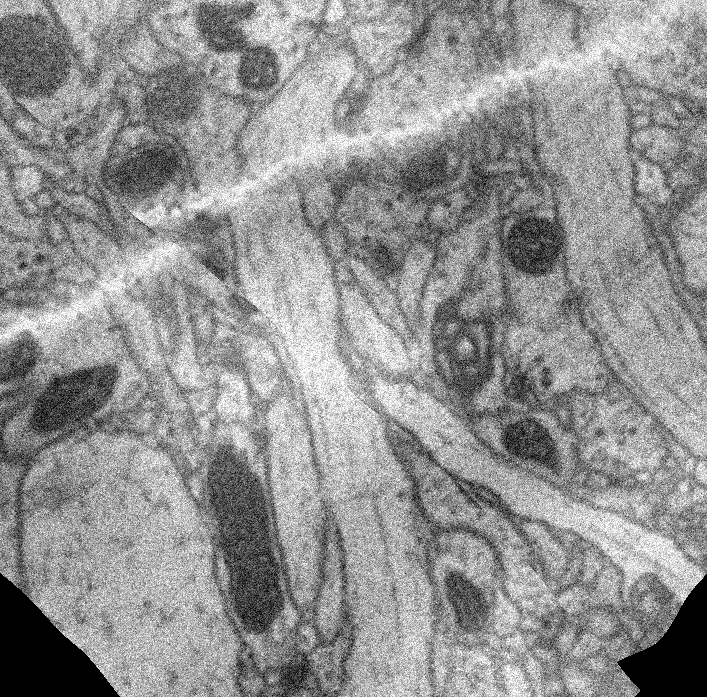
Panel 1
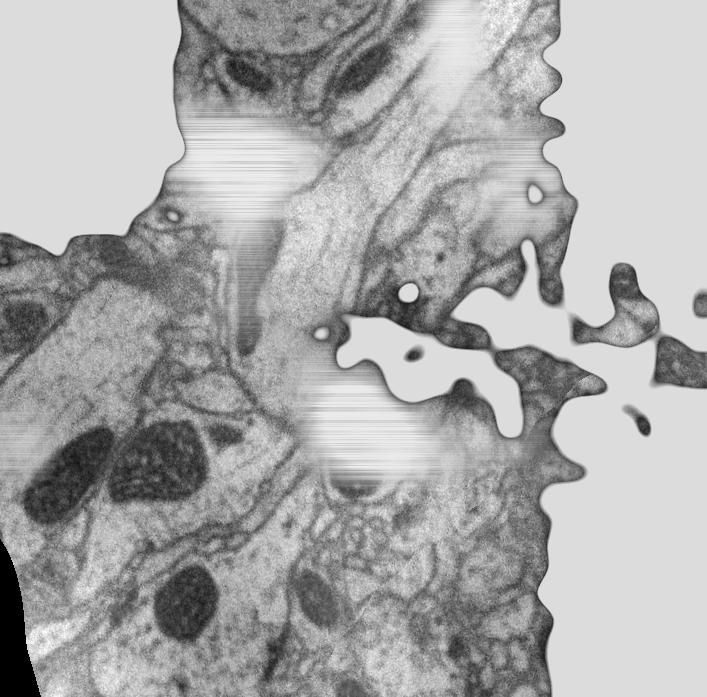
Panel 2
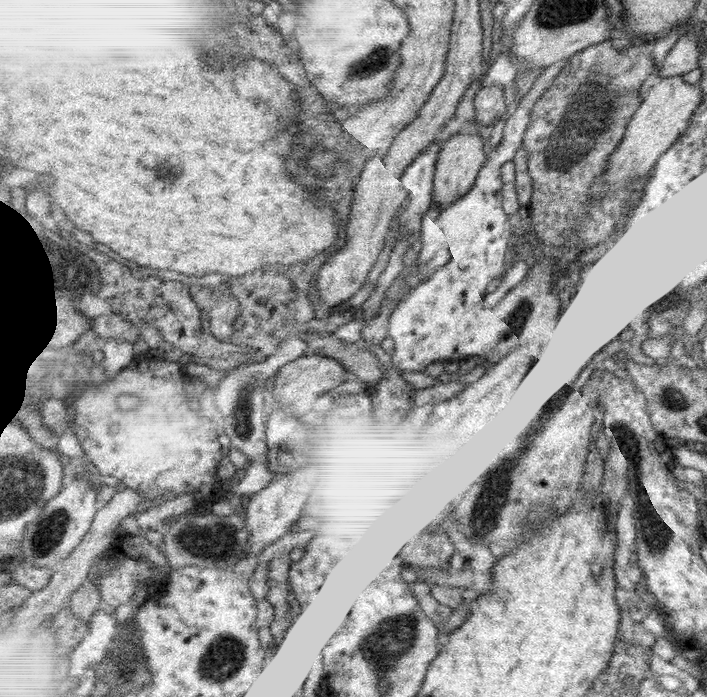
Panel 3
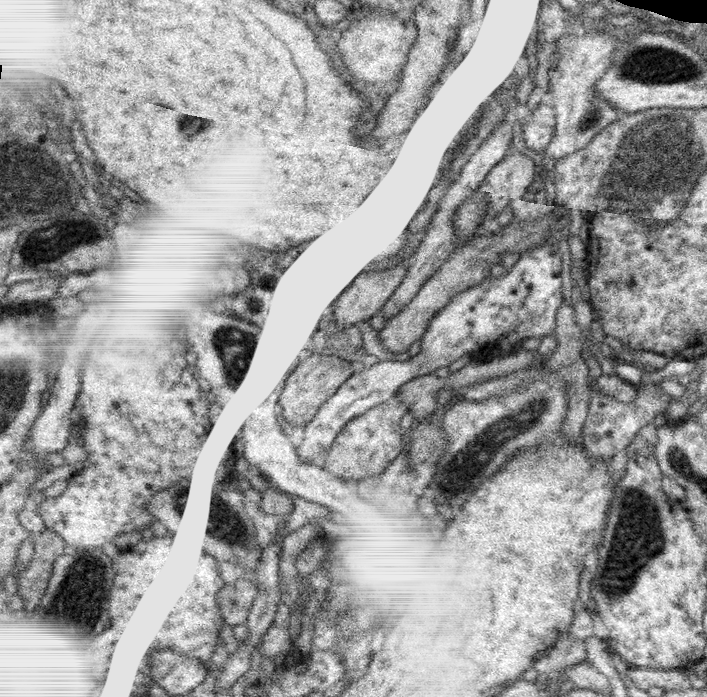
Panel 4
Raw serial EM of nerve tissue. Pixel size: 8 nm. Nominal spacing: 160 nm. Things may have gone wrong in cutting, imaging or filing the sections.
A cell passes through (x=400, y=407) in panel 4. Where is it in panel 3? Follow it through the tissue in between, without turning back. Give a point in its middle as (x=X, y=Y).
(x=378, y=644)

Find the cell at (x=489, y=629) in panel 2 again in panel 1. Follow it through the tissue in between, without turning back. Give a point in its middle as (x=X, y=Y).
(x=650, y=179)

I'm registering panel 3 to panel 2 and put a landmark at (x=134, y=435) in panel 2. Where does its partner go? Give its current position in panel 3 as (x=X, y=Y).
(x=420, y=672)

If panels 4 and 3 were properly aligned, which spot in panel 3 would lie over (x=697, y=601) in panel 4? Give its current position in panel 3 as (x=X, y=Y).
(x=699, y=542)

